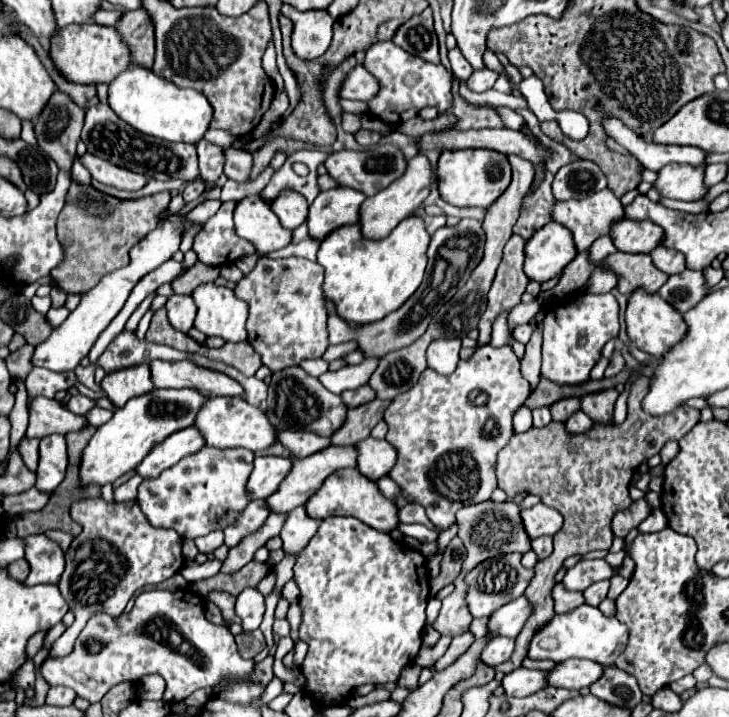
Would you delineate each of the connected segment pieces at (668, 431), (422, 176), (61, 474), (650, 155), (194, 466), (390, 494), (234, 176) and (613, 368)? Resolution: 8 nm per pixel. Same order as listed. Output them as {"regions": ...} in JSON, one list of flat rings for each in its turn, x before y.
{"regions":[[[633,380,629,396,629,414,621,426,595,424,587,434,577,436,569,434,565,430,565,424,551,422,545,428,531,428,525,434,515,434,513,440,499,452,497,480,499,488,509,494,509,500,513,500,517,492,529,490,531,494,541,496,543,504,559,510,565,518,563,528,553,536,553,554,549,558,539,560,533,568,533,580,525,590,529,604,533,604,533,616,529,616,523,630,519,632,513,656,505,664,497,666,497,670,501,670,503,674,521,668,521,662,525,660,529,650,531,636,537,632,537,628,543,628,553,618,551,588,555,586,553,578,561,568,563,560,575,554,611,548,613,532,609,524,619,508,625,510,631,506,633,500,629,496,629,484,639,464,649,456,659,454,665,442,681,440,699,422,699,410,689,406,681,406,669,416,649,416,641,408,645,392,649,392,649,380]],[[415,156,409,160,409,166,407,166,407,172,395,180,391,186,387,186,385,190,377,192,375,196,367,198,363,204,361,204,361,212,359,212,359,224,361,224,361,232,365,238,369,240,381,240,385,238,401,220,405,220,407,216,411,216,419,206,421,202,429,196,429,190,431,190,431,166,427,162,425,156]],[[57,434,41,438,39,446,39,468,37,468,37,488,43,492,53,492,65,478,67,470,67,444]],[[603,114,603,130,609,138,629,150,637,160,649,170,661,170,669,162,683,162,683,164,705,164,705,152,695,146,665,146,647,142,629,126,625,126,617,116]],[[205,446,201,452,183,458,179,464,173,468,163,470,157,478,143,480,139,486,139,506,149,518,149,524,155,528,171,528,183,538,197,538,205,536,213,530,223,530,227,524,231,524,239,512,249,504,247,496,247,478,253,470,253,452,245,448,235,448,235,450,219,450,219,448,209,448]],[[383,476,381,480,377,480,375,482,377,484,377,488,379,488,379,492,385,496,385,498,389,498,389,500,393,500,395,496,397,496,397,490,399,490,399,486,389,478,389,476]],[[227,148,225,150,225,176,235,182,247,182,253,168,253,156,249,152]],[[615,350,613,358,611,358,611,364,609,364,609,368,605,370,605,376,607,376,607,378,613,378,613,376,615,376,615,374,619,374,623,368,625,368,625,360,623,360,621,352,619,352,619,350]]]}

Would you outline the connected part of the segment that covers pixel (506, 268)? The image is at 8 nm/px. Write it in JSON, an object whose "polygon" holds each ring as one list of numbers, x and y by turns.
{"polygon":[[511,236,505,244,501,266,497,268,497,276,489,290,487,310,483,312,479,322,479,346,489,344,491,326,497,314,503,310,511,310,521,302,521,294,525,292,525,286,529,282,523,272,523,246,525,240,521,236]]}

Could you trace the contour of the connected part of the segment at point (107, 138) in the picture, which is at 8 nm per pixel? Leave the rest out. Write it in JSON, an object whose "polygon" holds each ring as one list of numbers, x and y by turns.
{"polygon":[[97,104,87,110,81,140,87,144,87,152,103,160,109,160,115,166,145,174,147,178,155,180,179,178,183,182,191,182,199,176,197,150,193,144,169,144,167,140,145,136,135,128,131,128,129,124,125,124,121,118,117,118,107,104]]}

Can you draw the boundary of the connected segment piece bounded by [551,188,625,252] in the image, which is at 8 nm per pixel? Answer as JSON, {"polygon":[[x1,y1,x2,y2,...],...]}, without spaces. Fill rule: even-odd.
{"polygon":[[609,188,585,200,555,202,551,208,551,220,571,230,577,252,589,250,599,236,609,234,611,222,623,218,623,214,623,204]]}

